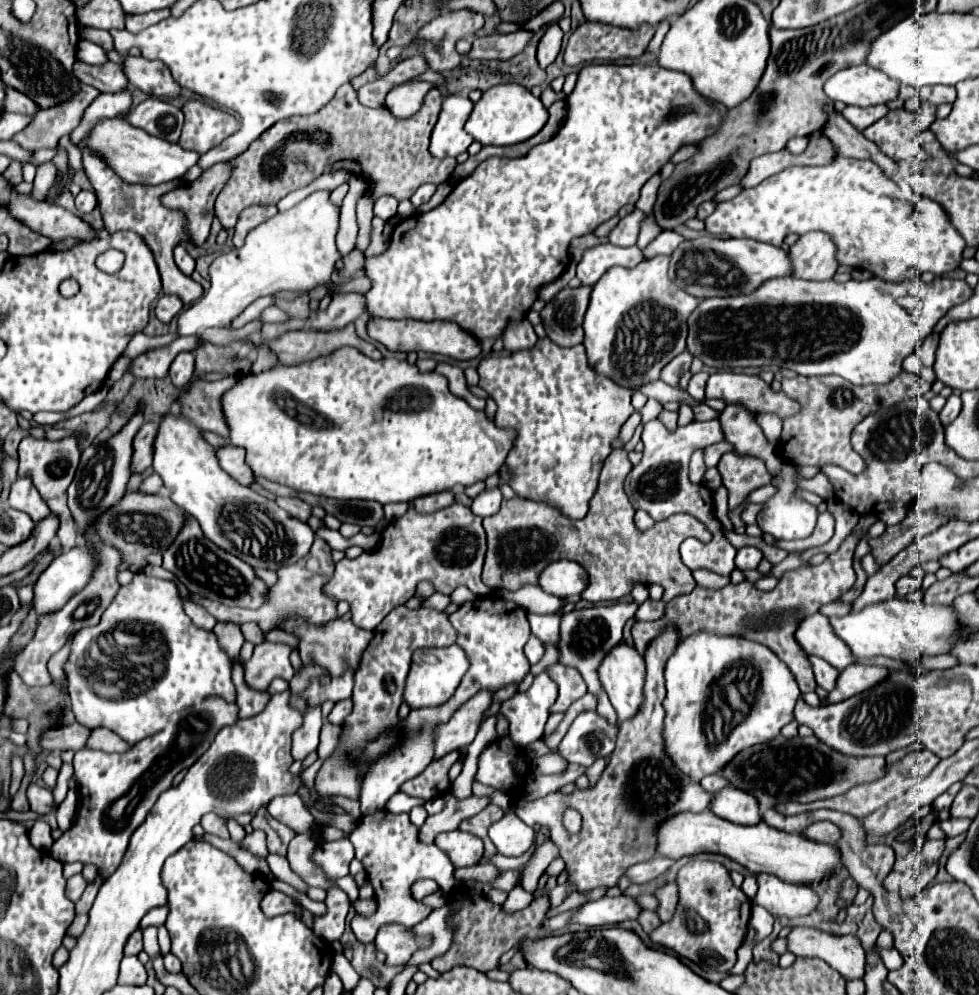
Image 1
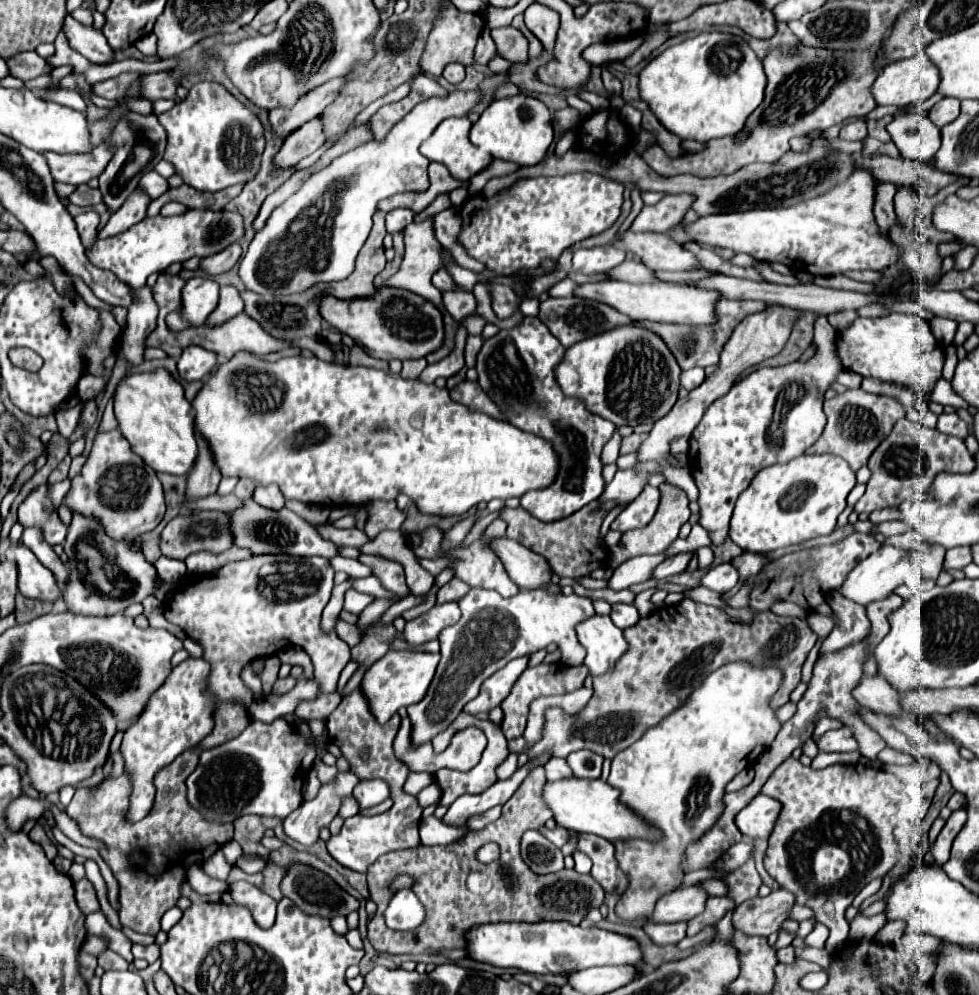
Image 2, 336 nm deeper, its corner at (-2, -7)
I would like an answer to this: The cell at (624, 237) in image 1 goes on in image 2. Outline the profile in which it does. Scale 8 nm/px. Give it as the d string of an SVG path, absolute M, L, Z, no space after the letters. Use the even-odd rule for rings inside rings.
M666 195L656 205L644 205L640 215L634 219L630 231L634 233L666 233L676 227L684 213L690 209L694 197L692 195Z

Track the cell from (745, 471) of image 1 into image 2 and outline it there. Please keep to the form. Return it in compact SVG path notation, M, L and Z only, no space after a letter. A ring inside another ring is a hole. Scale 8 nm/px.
M820 315L814 323L818 353L810 361L794 361L784 367L762 367L736 381L726 397L710 403L694 429L688 453L690 473L700 489L700 525L710 531L714 545L724 543L728 537L734 503L738 495L746 491L752 477L768 465L800 457L822 435L826 425L826 415L822 411L824 391L842 371L842 363L834 351L834 333L828 317ZM776 405L778 431L772 431L770 427L776 423Z

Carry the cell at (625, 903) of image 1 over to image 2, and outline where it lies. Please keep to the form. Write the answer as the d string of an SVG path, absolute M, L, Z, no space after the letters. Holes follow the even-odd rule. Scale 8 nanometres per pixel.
M690 885L684 889L676 889L672 893L662 895L654 911L650 915L650 923L676 923L676 921L688 921L704 911L706 893L698 885Z

